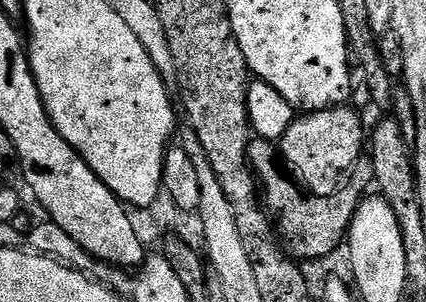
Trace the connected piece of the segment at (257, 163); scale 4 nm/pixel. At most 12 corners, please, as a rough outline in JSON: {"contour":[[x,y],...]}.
{"contour":[[252,139],[247,160],[296,261],[344,247],[365,193],[295,193],[278,143]]}

